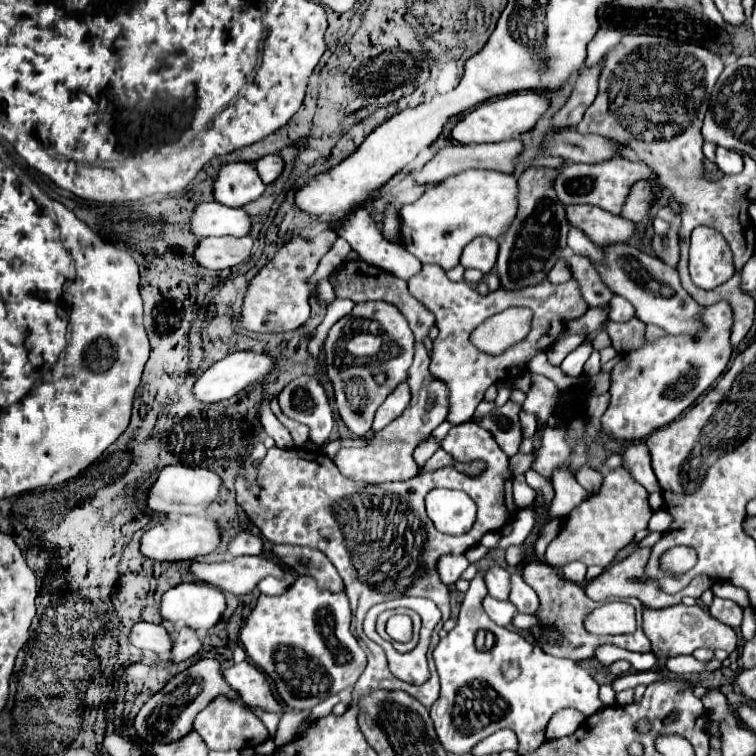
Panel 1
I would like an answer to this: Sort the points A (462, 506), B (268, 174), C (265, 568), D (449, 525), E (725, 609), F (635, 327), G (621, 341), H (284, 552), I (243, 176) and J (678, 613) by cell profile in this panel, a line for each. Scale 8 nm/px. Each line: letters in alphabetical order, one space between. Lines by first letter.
A D
B
C
E
F G
H
I
J

